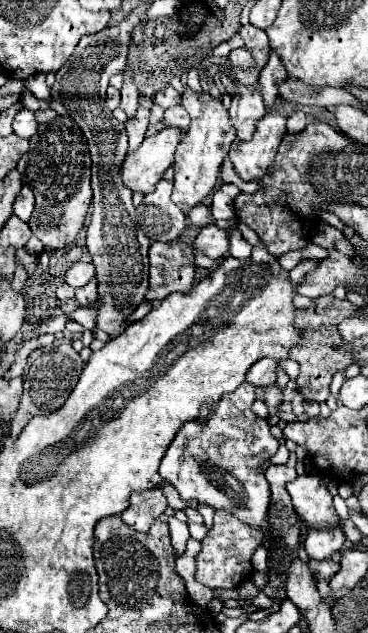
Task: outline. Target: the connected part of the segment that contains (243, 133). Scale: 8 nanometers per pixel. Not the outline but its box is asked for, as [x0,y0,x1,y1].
[230,81,266,141]

